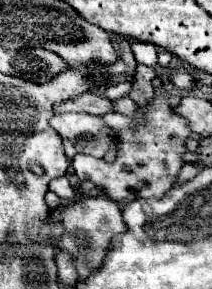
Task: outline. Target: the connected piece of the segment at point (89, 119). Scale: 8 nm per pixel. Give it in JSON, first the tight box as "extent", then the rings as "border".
{"extent":[49,113,111,161],"border":[[[63,113],[51,117],[49,125],[61,135],[65,157],[69,161],[77,153],[91,153],[91,149],[97,149],[97,157],[103,157],[109,147],[111,129],[101,117],[89,113]]]}

